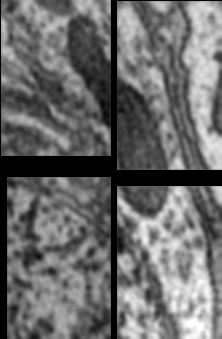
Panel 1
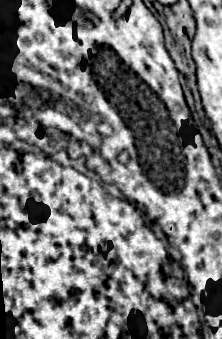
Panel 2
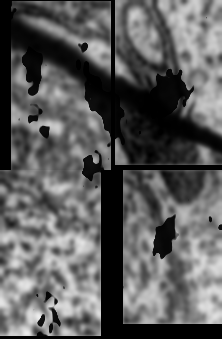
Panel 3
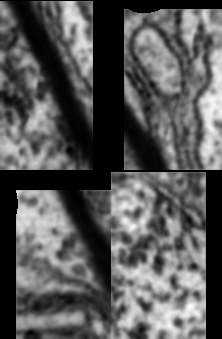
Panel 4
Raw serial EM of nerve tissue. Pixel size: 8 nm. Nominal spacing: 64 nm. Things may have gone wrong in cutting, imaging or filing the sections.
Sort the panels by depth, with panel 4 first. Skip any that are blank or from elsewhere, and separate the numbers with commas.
4, 1, 2, 3

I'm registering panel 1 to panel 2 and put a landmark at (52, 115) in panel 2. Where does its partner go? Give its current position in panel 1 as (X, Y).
(42, 130)

